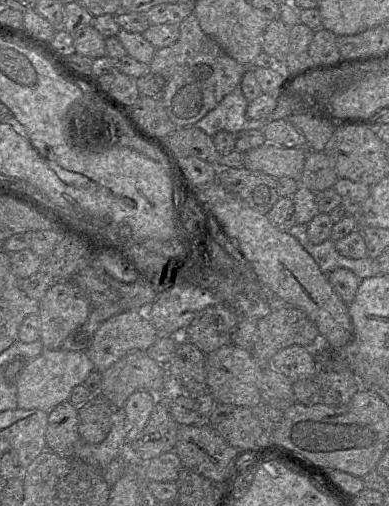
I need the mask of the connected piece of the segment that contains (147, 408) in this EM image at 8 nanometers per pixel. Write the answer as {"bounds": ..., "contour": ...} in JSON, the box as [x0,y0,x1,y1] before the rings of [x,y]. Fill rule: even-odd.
{"bounds":[123,391,158,443],"contour":[[[136,391],[127,399],[123,409],[126,416],[126,442],[133,443],[145,428],[158,400],[150,391]]]}

